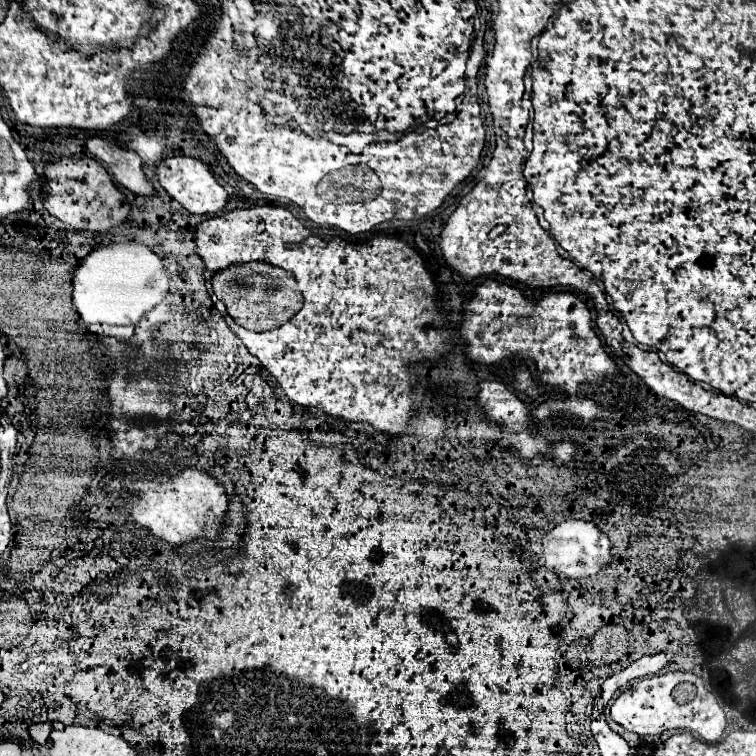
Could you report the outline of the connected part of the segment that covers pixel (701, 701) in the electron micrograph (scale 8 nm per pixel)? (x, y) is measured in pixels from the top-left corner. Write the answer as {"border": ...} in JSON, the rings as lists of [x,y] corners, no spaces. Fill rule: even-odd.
{"border":[[[686,671],[654,675],[654,677],[648,677],[648,679],[642,679],[638,683],[630,685],[612,703],[610,717],[618,725],[622,725],[626,731],[634,731],[638,735],[654,735],[654,733],[662,733],[668,729],[676,729],[676,731],[696,733],[702,741],[708,741],[708,743],[716,743],[726,729],[726,715],[724,715],[722,707],[718,705],[718,699],[704,687],[700,677],[696,677],[694,673],[686,673]],[[686,681],[694,683],[698,691],[696,691],[694,701],[690,701],[686,705],[678,705],[672,699],[672,689],[678,683],[686,683]]]}

